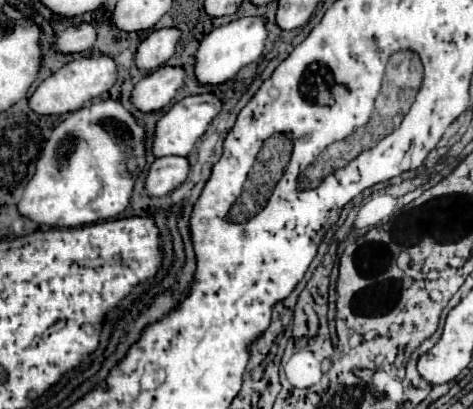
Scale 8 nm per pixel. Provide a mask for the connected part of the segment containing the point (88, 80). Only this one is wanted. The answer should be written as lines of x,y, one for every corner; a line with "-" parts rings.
91,56
91,58
77,58
69,64
65,64
59,72
51,74
47,80
41,82
41,86
35,90
35,94
29,98
31,110
37,114
65,114
83,108
85,102
91,102
93,98
99,98
101,94
109,92
111,86
117,82
117,64
109,56

